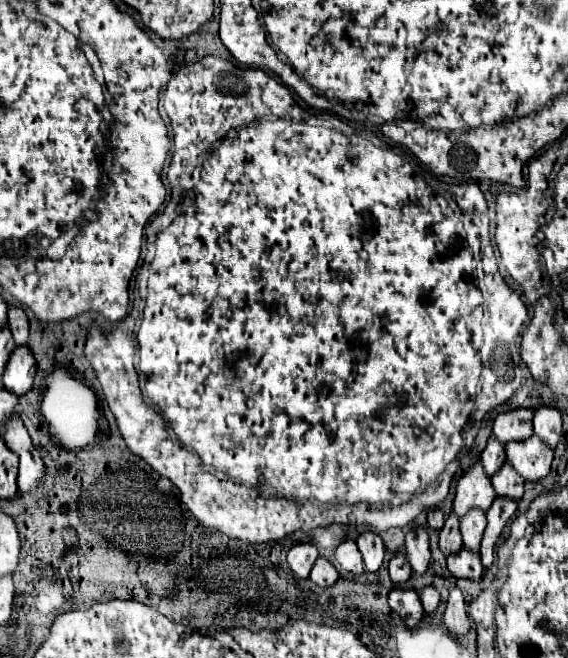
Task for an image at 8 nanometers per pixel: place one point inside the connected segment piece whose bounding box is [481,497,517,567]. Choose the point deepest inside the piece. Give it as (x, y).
(502, 510)

